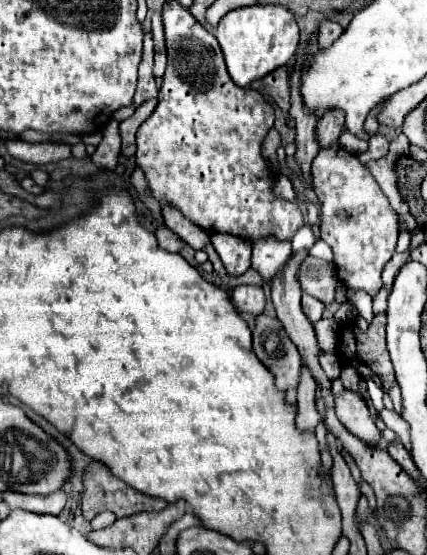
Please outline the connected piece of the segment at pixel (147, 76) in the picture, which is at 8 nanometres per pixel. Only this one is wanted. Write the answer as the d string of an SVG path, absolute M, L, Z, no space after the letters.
M151 33L143 35L143 59L139 65L139 83L137 83L137 93L133 103L141 105L143 101L151 99L157 95L155 79L153 79L153 37Z

